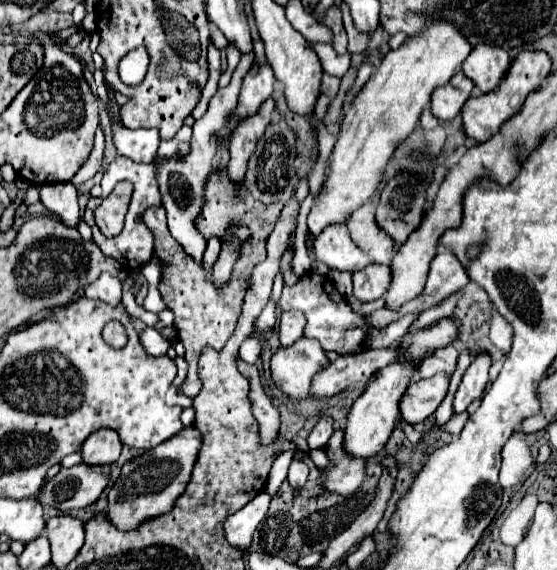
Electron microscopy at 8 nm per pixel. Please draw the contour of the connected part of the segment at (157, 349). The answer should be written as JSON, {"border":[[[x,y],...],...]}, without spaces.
{"border":[[[147,326],[147,328],[139,334],[139,342],[141,342],[141,346],[145,348],[145,352],[147,352],[149,356],[161,356],[161,354],[165,354],[165,350],[171,346],[171,342],[169,342],[169,340],[163,340],[163,336],[161,336],[157,330],[153,330],[151,326]]]}

